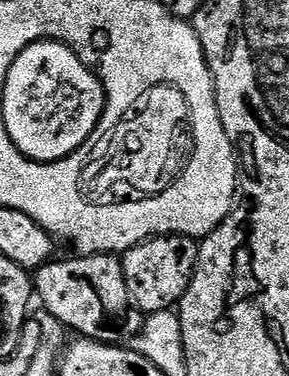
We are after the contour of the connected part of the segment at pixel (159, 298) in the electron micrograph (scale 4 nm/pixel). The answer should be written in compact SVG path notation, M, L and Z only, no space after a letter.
M152 236L151 239L133 246L128 252L122 253L125 286L129 286L131 300L135 307L144 314L165 312L174 309L182 300L185 290L195 273L195 263L199 257L199 244L189 236Z

